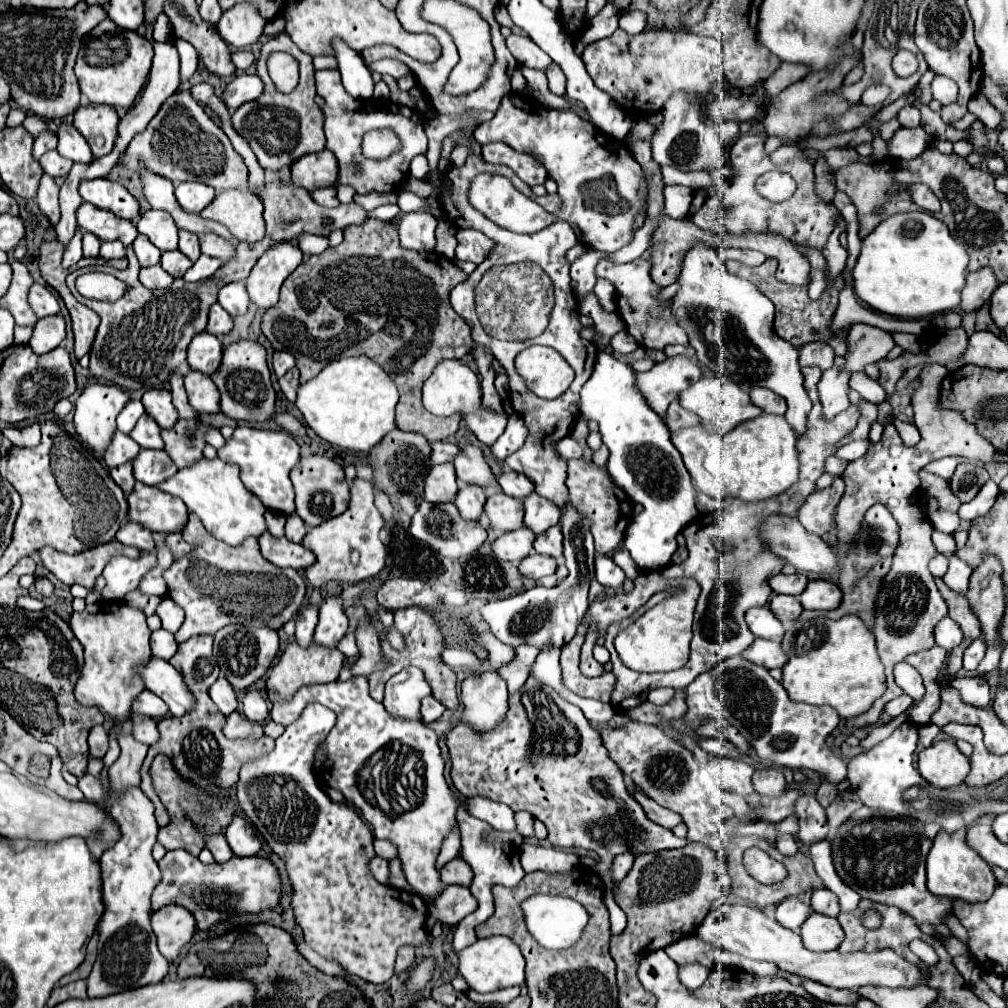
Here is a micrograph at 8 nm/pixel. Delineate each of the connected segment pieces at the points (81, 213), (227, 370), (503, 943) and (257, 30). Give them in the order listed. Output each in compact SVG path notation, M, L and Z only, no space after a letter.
M81 203L77 209L77 225L79 229L97 235L101 241L119 239L123 245L131 245L137 237L137 227L131 221L91 203Z
M237 341L223 349L223 361L219 369L211 375L213 383L221 391L221 411L231 419L243 419L251 423L261 423L271 419L275 413L275 389L269 381L271 373L267 367L265 349L255 341Z
M505 935L477 939L473 945L465 947L461 953L461 975L469 983L469 987L477 993L489 993L495 989L523 985L525 983L525 959L519 947Z
M243 1L221 15L217 31L229 45L237 49L247 49L263 35L265 23L267 21L259 15L255 5Z

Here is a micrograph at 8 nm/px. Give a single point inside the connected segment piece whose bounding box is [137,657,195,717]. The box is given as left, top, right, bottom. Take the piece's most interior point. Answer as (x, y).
(161, 677)

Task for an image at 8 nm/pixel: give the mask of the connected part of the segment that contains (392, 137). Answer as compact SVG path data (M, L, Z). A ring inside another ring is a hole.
M391 129L369 131L363 137L363 155L369 159L385 159L399 149L401 149L401 141Z

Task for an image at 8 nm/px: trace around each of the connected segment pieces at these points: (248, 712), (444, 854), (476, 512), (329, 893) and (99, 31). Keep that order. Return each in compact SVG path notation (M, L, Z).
M249 689L242 701L242 712L244 716L252 722L265 723L265 719L269 717L269 707L265 700L262 690Z
M455 827L455 831L443 841L441 853L439 853L439 857L437 857L437 871L441 871L441 867L443 867L445 863L449 863L451 859L457 857L459 847L461 847L461 835L459 835L459 829Z
M461 485L457 497L455 497L455 505L461 513L461 517L465 521L479 521L479 517L483 515L483 505L485 505L485 491L475 487L475 485Z
M309 705L309 707L303 711L303 715L299 717L299 721L291 723L291 725L285 729L285 733L277 739L277 745L275 745L275 749L273 749L269 755L259 757L259 759L255 759L255 761L243 765L241 777L239 777L237 787L235 787L235 789L237 789L237 799L239 799L239 807L247 813L247 817L251 819L251 823L259 829L259 833L265 837L265 841L269 843L269 847L271 847L277 855L281 855L281 859L287 863L287 873L289 873L289 879L291 879L291 883L293 883L293 901L291 901L291 903L293 903L293 911L295 911L295 921L297 921L297 923L301 925L301 929L303 929L305 943L307 943L313 951L317 951L319 955L323 955L325 959L337 961L343 969L347 969L349 975L355 975L355 977L363 979L363 981L369 981L369 983L385 983L385 981L393 975L397 949L399 949L401 945L415 945L415 947L417 947L417 945L421 945L421 943L427 941L429 935L423 931L423 927L425 927L425 917L427 917L427 905L425 905L425 901L423 901L419 895L413 895L413 893L407 893L407 891L405 891L405 901L401 901L401 895L403 895L403 893L397 893L395 889L381 885L381 883L371 875L371 871L369 871L369 861L371 861L371 857L375 857L375 851L373 851L373 833L371 833L371 829L363 823L363 819L357 815L357 811L355 811L353 807L349 807L349 805L345 805L345 803L333 803L333 801L319 789L319 785L317 785L317 781L315 781L315 777L313 777L313 761L315 761L315 751L319 749L319 743L325 741L327 733L331 731L331 725L335 725L335 715L333 715L327 707L323 707L323 705Z
M105 19L83 37L77 55L75 75L81 83L81 93L85 93L95 105L105 103L111 107L129 109L149 79L151 59L153 45L149 39L145 39L137 31L119 29L111 19Z

